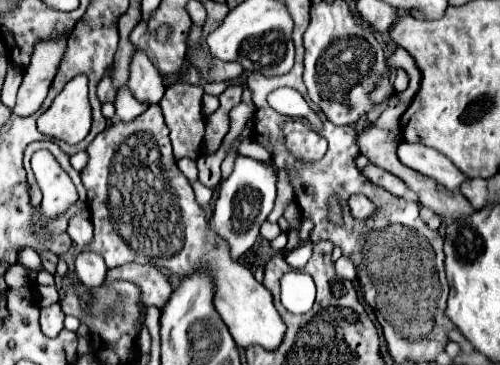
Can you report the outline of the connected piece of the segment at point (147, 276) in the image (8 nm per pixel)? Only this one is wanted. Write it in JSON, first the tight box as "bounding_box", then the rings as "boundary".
{"bounding_box":[105,263,173,309],"boundary":[[[129,263],[129,265],[123,265],[123,267],[109,269],[107,277],[105,277],[105,285],[109,285],[109,281],[113,283],[113,281],[119,281],[119,279],[131,281],[141,289],[141,305],[143,307],[155,305],[155,307],[161,309],[173,293],[169,279],[155,265]]]}

